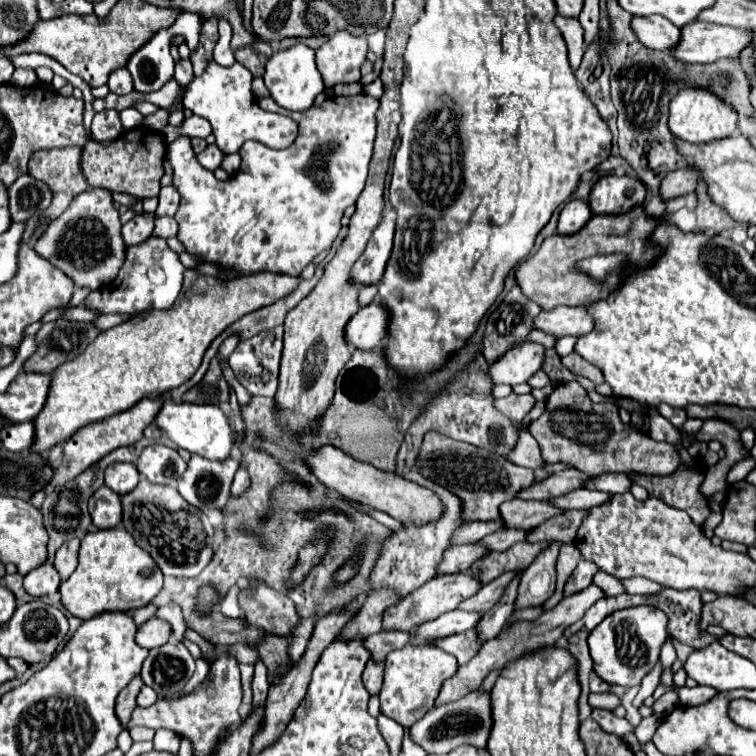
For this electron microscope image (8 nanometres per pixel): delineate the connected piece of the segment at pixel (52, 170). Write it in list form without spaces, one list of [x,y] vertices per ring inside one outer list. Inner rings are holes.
[[[79,146],[33,152],[29,160],[29,174],[37,180],[47,182],[55,194],[55,200],[45,210],[45,214],[41,214],[41,218],[47,218],[51,222],[69,206],[69,202],[77,194],[87,190],[87,180],[85,176],[81,176],[79,168],[79,156]]]

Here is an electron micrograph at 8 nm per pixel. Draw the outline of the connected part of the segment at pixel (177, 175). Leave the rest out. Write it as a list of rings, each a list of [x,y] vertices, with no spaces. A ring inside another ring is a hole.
[[[367,94],[359,96],[335,96],[327,98],[319,108],[311,106],[303,112],[291,112],[279,108],[275,100],[261,98],[259,106],[269,112],[285,114],[299,124],[295,144],[285,150],[271,150],[261,142],[249,140],[241,146],[241,168],[227,180],[217,180],[211,170],[203,168],[191,148],[187,136],[169,144],[167,154],[173,168],[173,186],[181,194],[175,220],[179,224],[177,238],[185,244],[189,254],[201,256],[205,262],[217,262],[223,268],[233,268],[239,274],[253,272],[287,272],[299,276],[299,272],[323,250],[327,250],[341,230],[341,218],[347,206],[353,206],[365,188],[367,170],[373,152],[375,112],[379,102]]]

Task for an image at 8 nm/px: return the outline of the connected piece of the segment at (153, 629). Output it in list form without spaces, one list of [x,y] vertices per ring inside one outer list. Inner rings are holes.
[[[157,616],[149,618],[137,628],[137,644],[147,650],[163,646],[169,640],[169,636],[171,636],[171,624]]]

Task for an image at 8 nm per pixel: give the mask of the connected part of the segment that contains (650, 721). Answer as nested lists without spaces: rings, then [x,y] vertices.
[[[649,716],[649,718],[643,718],[641,720],[641,724],[635,728],[635,736],[637,736],[637,740],[641,742],[641,744],[647,744],[647,742],[651,742],[651,736],[655,734],[655,728],[659,728],[659,718],[655,718],[655,716]]]

